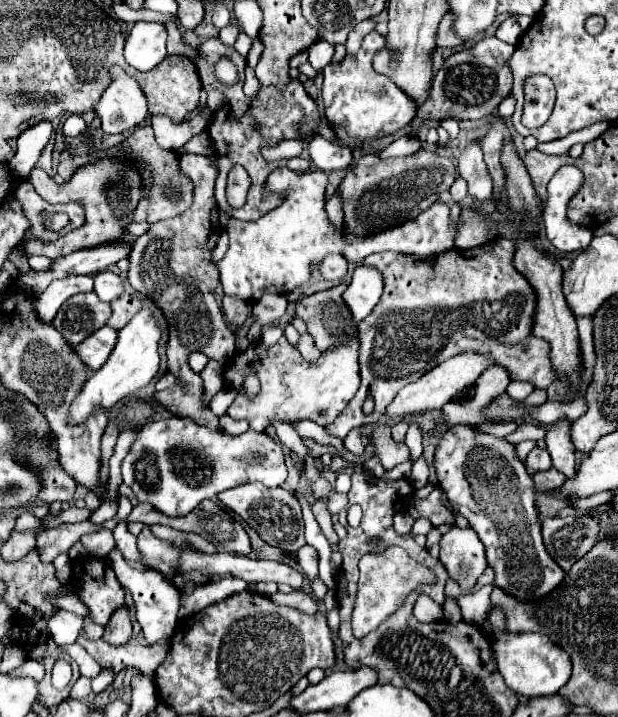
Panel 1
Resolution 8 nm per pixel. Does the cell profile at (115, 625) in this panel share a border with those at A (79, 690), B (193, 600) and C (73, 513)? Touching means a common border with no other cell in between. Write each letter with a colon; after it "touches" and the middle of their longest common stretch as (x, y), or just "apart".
A: apart
B: apart
C: apart

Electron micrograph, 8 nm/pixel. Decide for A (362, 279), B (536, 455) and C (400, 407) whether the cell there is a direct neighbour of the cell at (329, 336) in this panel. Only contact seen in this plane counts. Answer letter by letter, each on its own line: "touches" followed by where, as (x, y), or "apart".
A: touches (347, 304)
B: apart
C: apart

